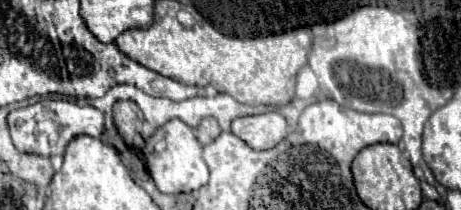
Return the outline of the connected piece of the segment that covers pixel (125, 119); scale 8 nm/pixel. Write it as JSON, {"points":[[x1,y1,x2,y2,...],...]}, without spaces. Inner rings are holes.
{"points":[[126,100,114,104,114,124,130,148,142,148,144,140,140,136,140,122,144,122,140,108]]}

